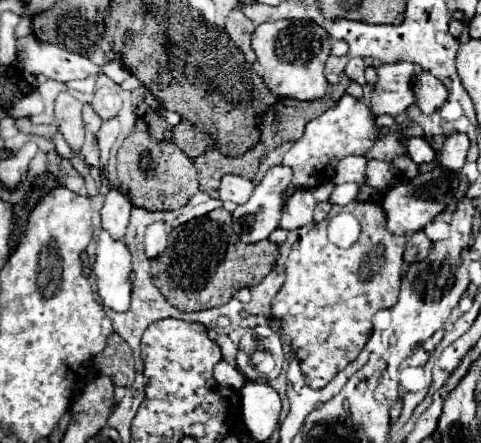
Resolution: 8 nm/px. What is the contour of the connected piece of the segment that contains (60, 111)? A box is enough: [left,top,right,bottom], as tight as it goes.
[55,91,85,153]

